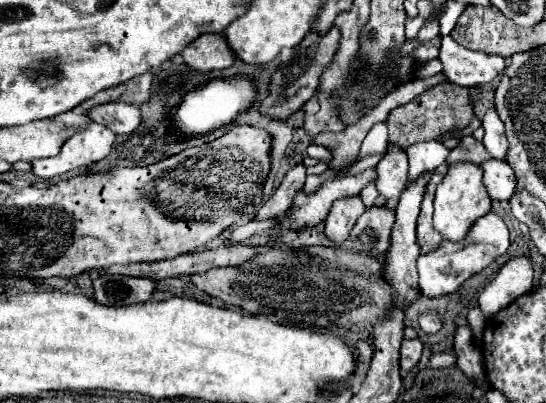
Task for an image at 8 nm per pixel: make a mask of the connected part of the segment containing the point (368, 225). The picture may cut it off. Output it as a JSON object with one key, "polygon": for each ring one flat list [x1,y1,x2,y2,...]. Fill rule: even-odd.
{"polygon":[[372,206,366,210,350,232,350,240,358,252,382,252,390,248,390,232,394,226,394,210]]}

